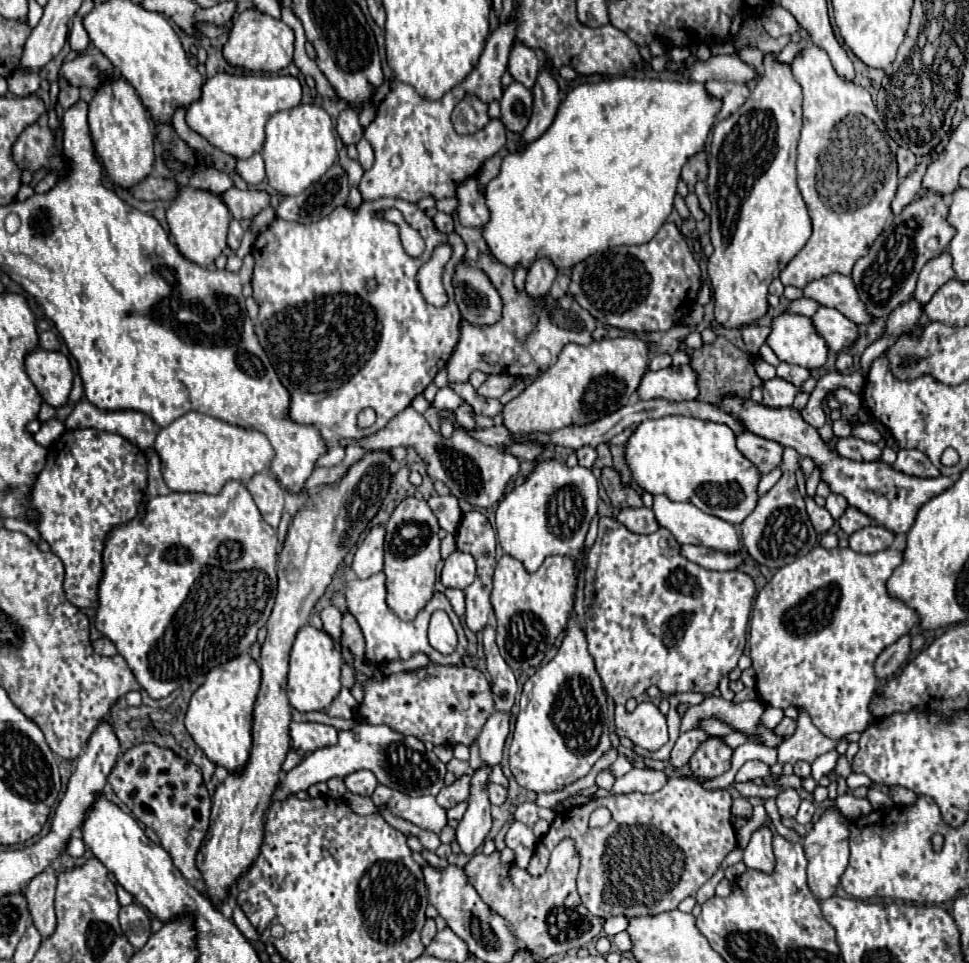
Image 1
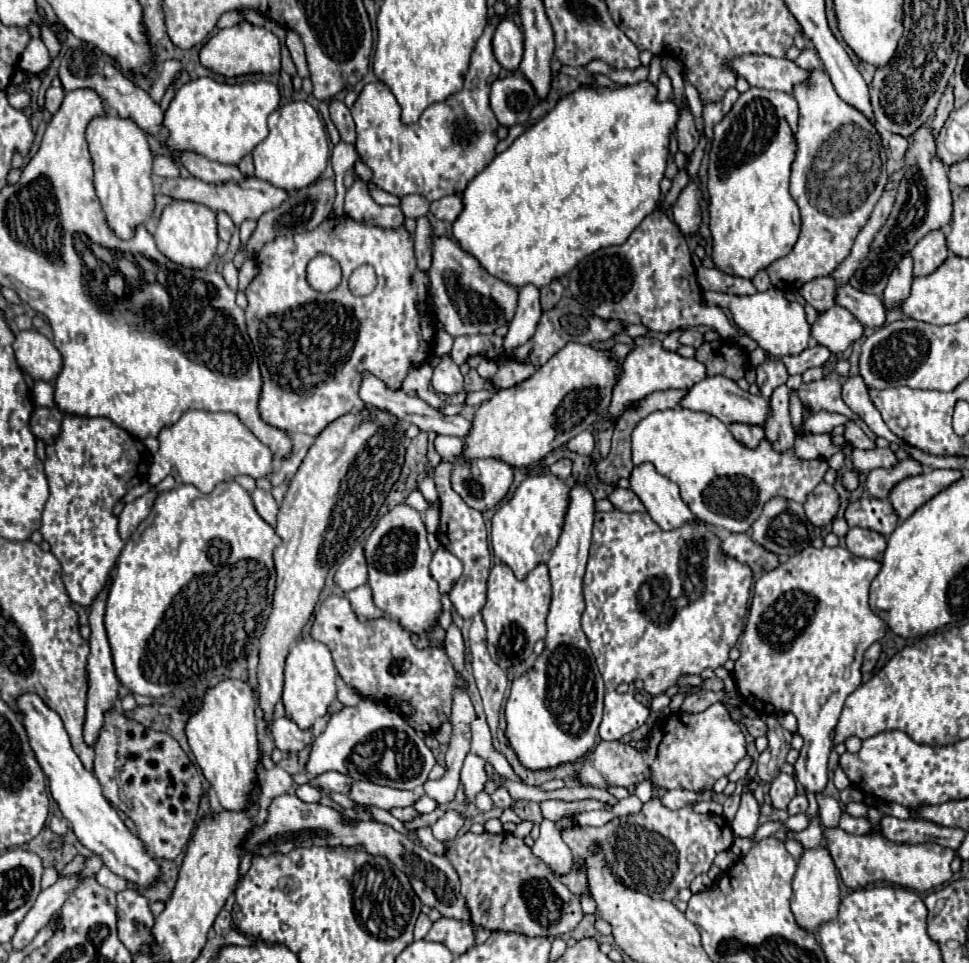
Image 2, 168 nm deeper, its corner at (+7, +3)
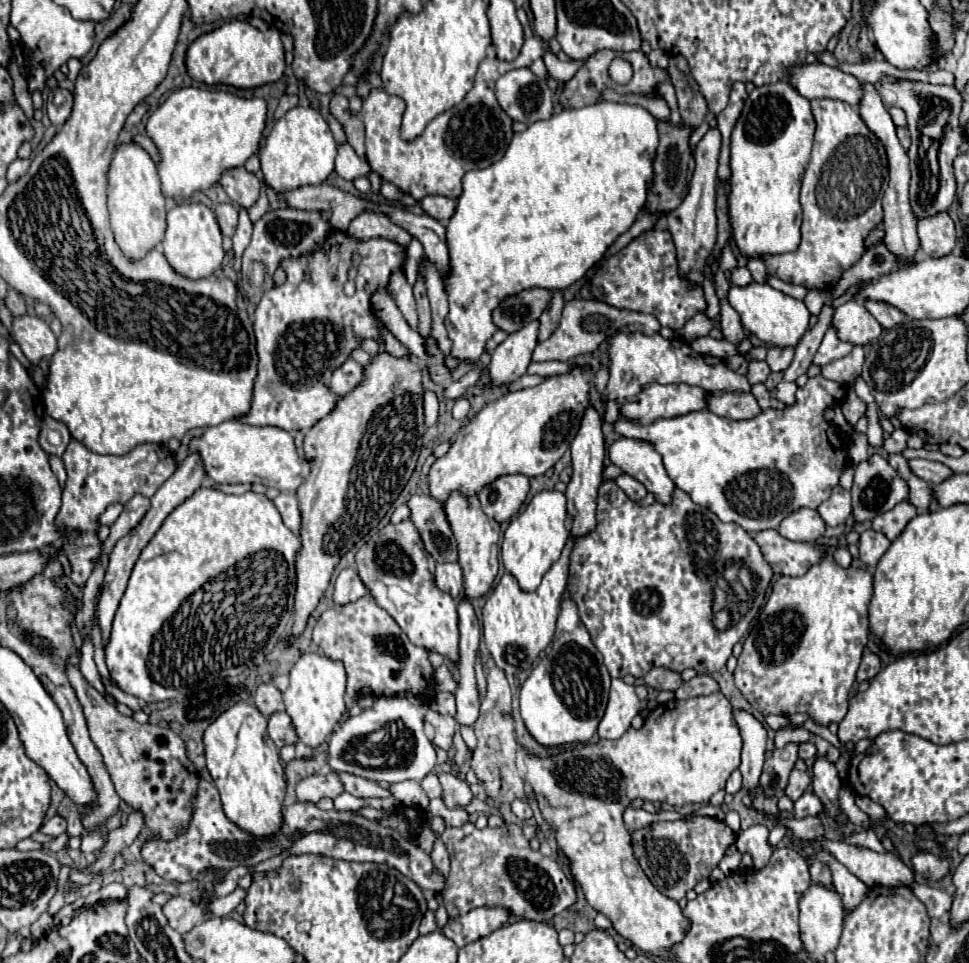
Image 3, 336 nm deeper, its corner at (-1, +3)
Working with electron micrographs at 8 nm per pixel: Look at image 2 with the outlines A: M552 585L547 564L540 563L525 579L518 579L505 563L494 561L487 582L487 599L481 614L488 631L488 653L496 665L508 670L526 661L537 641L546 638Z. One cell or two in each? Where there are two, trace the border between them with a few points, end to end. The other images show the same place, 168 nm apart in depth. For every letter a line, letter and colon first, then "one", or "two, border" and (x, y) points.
A: one

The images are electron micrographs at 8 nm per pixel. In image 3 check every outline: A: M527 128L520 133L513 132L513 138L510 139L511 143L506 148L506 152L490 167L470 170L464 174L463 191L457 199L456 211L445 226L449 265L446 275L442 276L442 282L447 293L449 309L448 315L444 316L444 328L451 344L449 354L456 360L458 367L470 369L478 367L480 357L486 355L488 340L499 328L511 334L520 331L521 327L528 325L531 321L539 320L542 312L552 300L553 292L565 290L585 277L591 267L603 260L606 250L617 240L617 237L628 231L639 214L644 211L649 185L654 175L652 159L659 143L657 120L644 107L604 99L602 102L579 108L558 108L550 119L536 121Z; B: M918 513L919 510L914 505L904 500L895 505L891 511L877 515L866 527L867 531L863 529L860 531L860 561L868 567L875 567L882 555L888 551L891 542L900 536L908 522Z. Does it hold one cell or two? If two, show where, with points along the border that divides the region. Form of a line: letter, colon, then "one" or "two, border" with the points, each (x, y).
A: two, border (552, 292), (547, 288), (533, 287), (509, 295), (491, 315), (492, 321), (499, 327)
B: two, border (869, 527), (882, 532), (891, 541)

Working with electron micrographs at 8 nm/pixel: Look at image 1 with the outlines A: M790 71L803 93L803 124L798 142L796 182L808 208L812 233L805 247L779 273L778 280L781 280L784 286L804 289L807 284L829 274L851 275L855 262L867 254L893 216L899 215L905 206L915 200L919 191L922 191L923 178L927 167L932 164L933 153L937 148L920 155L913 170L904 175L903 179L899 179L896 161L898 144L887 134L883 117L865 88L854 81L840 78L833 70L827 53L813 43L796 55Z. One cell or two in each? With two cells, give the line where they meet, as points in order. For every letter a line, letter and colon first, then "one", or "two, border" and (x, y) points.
A: two, border (900, 179), (889, 205), (893, 215)

